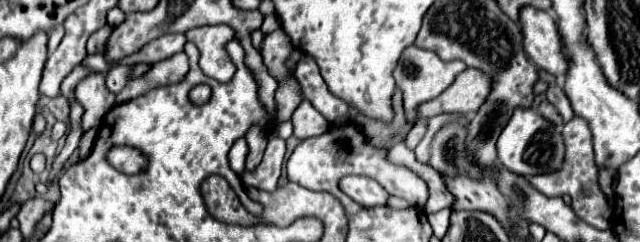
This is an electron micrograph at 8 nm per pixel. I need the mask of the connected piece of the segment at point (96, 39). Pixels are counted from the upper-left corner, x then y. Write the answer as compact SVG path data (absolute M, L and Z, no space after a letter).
M109 24L103 26L101 30L93 32L89 36L89 54L105 54L105 50L107 50L107 38L111 36L111 32L113 32L113 28Z

